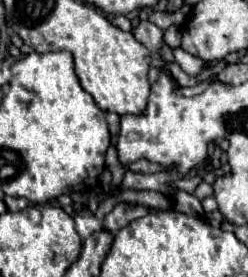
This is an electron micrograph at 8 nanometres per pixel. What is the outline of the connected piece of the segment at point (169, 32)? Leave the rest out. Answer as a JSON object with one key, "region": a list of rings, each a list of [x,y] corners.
{"region":[[[170,25],[170,27],[164,31],[164,41],[166,41],[166,45],[170,45],[170,47],[178,47],[178,45],[180,45],[180,27],[178,27],[178,25]]]}

